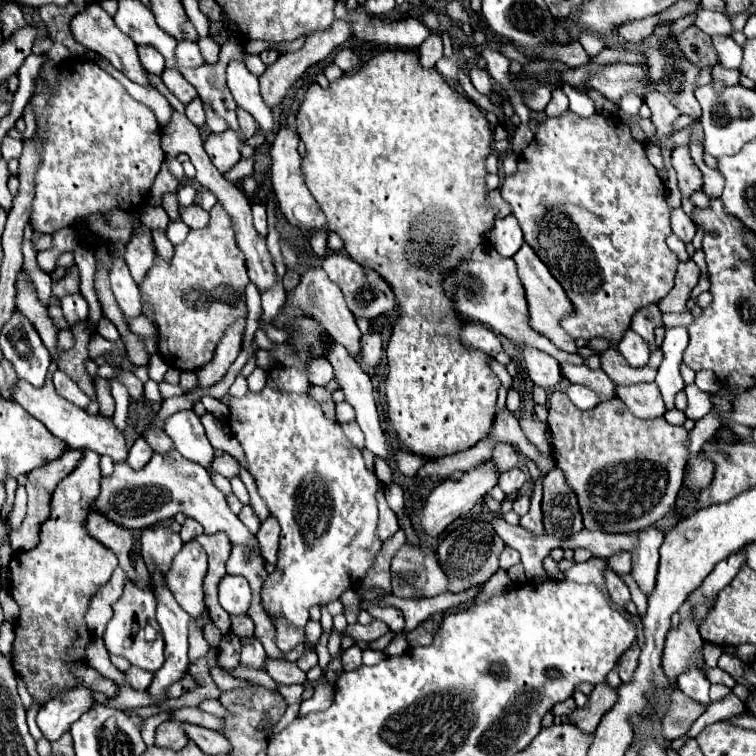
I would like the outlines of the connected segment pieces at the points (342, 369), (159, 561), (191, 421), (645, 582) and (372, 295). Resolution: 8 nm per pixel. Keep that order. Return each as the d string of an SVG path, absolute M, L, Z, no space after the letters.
M329 340L329 344L327 344L327 360L331 362L331 366L335 370L335 380L339 384L339 390L345 394L345 402L349 402L355 408L357 424L365 434L365 448L371 450L375 456L381 456L383 460L389 460L391 442L385 438L385 432L381 430L381 424L379 424L379 412L377 412L375 398L373 398L371 378L359 368L359 364L349 356L349 352L341 344L337 344L335 340Z
M155 524L141 530L141 556L149 572L159 568L165 574L167 568L171 566L173 556L179 552L181 546L183 542L179 540L179 534L175 534L165 524L163 526Z
M181 410L169 416L163 424L165 434L173 440L175 448L181 456L201 464L205 470L211 472L213 462L213 446L209 444L203 424L193 410Z
M655 526L639 532L639 548L633 552L631 576L645 596L649 596L651 590L655 588L661 544L663 544L663 532L659 532Z
M329 254L325 260L323 260L323 270L327 272L329 280L339 284L343 296L345 296L345 302L347 302L347 308L353 312L355 318L367 318L367 320L373 320L389 310L397 310L397 304L395 304L395 296L389 288L389 284L377 274L377 272L365 272L365 268L361 268L357 262L353 262L349 256L345 254Z

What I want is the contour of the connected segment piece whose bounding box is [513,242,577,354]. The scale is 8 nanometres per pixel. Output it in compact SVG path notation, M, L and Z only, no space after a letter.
M525 242L519 252L513 256L515 264L517 264L517 272L519 272L519 278L525 286L525 292L527 292L527 302L529 302L529 316L531 316L531 326L537 330L537 332L543 332L547 338L551 338L551 342L565 350L565 352L571 352L575 354L577 352L577 346L573 342L571 336L567 336L567 332L563 332L563 328L559 328L559 318L571 314L571 302L567 300L567 294L563 292L561 284L551 276L549 268L539 260L539 256L533 252L533 248Z

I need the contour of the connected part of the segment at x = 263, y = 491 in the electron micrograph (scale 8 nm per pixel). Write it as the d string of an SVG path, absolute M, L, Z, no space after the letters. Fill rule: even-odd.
M279 364L279 366L275 366L271 370L271 382L265 386L263 392L259 392L259 394L247 392L243 398L233 398L231 396L231 414L229 414L229 428L231 428L231 432L235 434L235 438L241 442L241 446L245 450L251 476L255 478L255 484L257 484L257 492L267 502L269 512L275 518L279 518L279 524L281 524L281 542L279 542L279 554L277 554L277 564L275 564L277 570L267 576L267 580L263 582L263 588L261 588L261 604L263 604L263 610L267 612L267 616L271 618L271 622L275 626L275 644L277 644L277 648L281 652L291 652L297 644L305 642L303 634L305 634L305 624L309 622L311 606L325 604L325 602L331 602L331 600L339 600L339 596L345 590L355 588L359 584L359 580L363 580L367 576L367 572L371 570L371 566L375 562L375 556L381 552L381 546L383 546L383 540L377 536L377 500L375 500L377 480L375 480L373 472L367 470L365 460L361 456L361 450L355 448L345 438L339 422L333 422L327 416L323 416L321 404L313 402L307 396L307 390L309 390L309 380L307 380L307 374L303 370L285 368L285 366Z

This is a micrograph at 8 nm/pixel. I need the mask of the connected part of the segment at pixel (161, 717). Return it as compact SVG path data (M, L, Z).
M173 711L163 712L143 720L141 725L141 736L147 747L153 746L155 741L155 730L159 724L171 719Z

